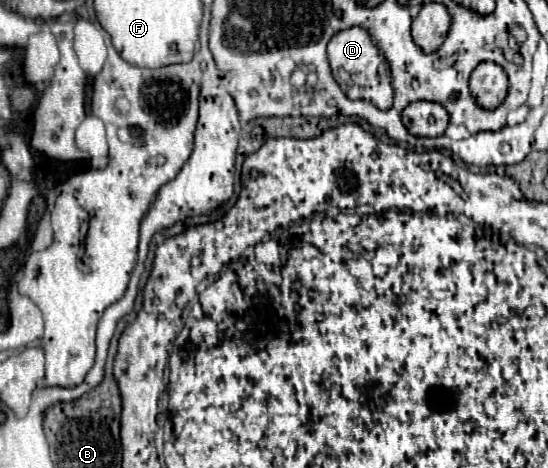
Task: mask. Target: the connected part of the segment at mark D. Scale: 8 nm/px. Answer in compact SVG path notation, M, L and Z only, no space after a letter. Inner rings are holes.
M352 26L348 30L336 32L332 36L332 40L328 42L328 60L330 60L330 68L332 68L332 74L334 74L336 82L346 92L348 98L368 100L374 106L378 106L380 110L388 110L392 106L392 74L390 74L390 66L388 66L388 60L382 54L382 50L374 44L368 30L364 30L360 26ZM344 72L350 76L352 86L346 84L346 80L342 76Z

